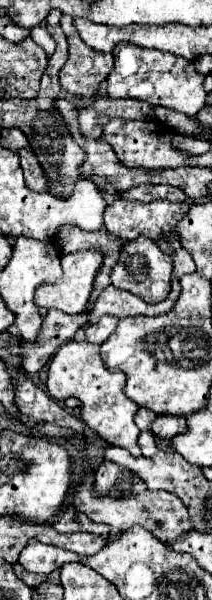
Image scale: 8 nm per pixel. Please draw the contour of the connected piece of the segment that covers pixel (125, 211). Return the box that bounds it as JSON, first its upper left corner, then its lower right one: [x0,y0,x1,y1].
[105,200,195,278]

